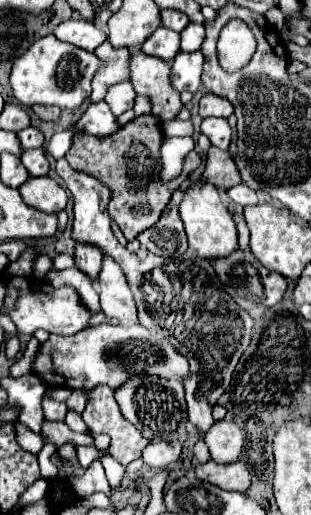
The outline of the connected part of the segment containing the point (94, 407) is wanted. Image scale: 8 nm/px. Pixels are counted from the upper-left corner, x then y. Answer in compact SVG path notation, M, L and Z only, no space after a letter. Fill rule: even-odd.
M96 385L90 391L82 418L90 431L110 435L112 443L102 453L114 457L122 465L138 459L148 445L148 439L122 417L114 391L108 385Z

